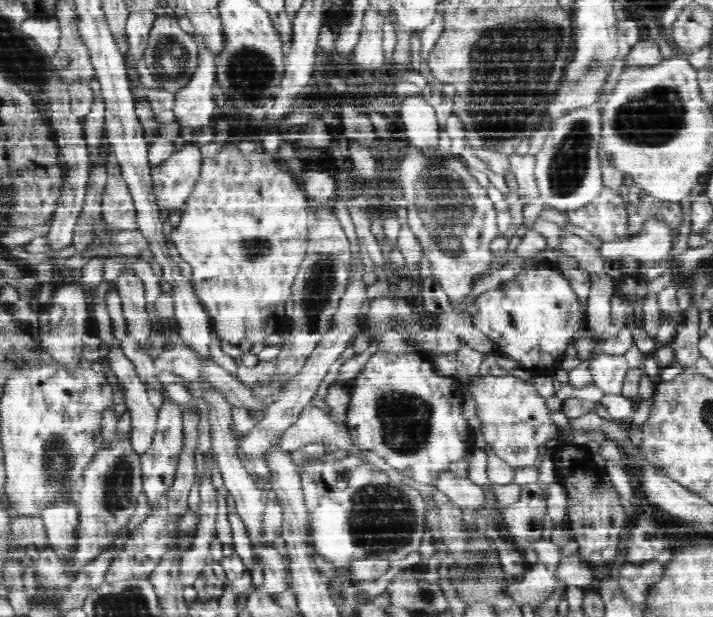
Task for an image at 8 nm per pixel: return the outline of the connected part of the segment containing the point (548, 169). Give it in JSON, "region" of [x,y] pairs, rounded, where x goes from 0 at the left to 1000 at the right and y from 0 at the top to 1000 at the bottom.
{"region":[[[808,175],[774,201],[771,217],[763,224],[760,243],[752,250],[749,266],[749,300],[763,334],[771,334],[791,347],[825,331],[839,318],[844,305],[844,284],[839,276],[842,256],[836,246],[844,190],[833,175]]]}

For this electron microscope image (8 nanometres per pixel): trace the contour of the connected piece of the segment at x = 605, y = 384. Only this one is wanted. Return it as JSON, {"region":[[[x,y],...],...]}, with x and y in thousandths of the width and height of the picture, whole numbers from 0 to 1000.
{"region":[[[844,571],[829,587],[832,621],[844,630],[846,639],[870,639],[879,600],[875,574],[853,575]]]}

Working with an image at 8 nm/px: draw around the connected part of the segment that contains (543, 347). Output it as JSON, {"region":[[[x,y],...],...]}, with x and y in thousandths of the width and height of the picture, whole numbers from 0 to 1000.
{"region":[[[766,431],[750,436],[731,438],[718,454],[712,455],[712,467],[708,472],[693,468],[682,472],[658,499],[666,532],[687,548],[694,561],[696,571],[704,575],[714,575],[728,588],[729,595],[746,600],[763,600],[763,596],[781,596],[784,580],[790,575],[797,561],[805,561],[809,567],[809,579],[819,583],[839,545],[829,545],[820,522],[820,507],[813,501],[811,481],[799,465],[794,447],[778,434],[771,438]]]}

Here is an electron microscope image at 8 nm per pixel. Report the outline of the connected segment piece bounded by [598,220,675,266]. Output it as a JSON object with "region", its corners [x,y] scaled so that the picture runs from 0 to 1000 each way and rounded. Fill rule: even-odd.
{"region":[[[914,357],[888,387],[870,391],[868,395],[846,395],[839,404],[843,405],[844,418],[870,421],[875,412],[881,412],[900,429],[914,431],[934,423],[945,391],[947,379],[941,371],[923,357]]]}

